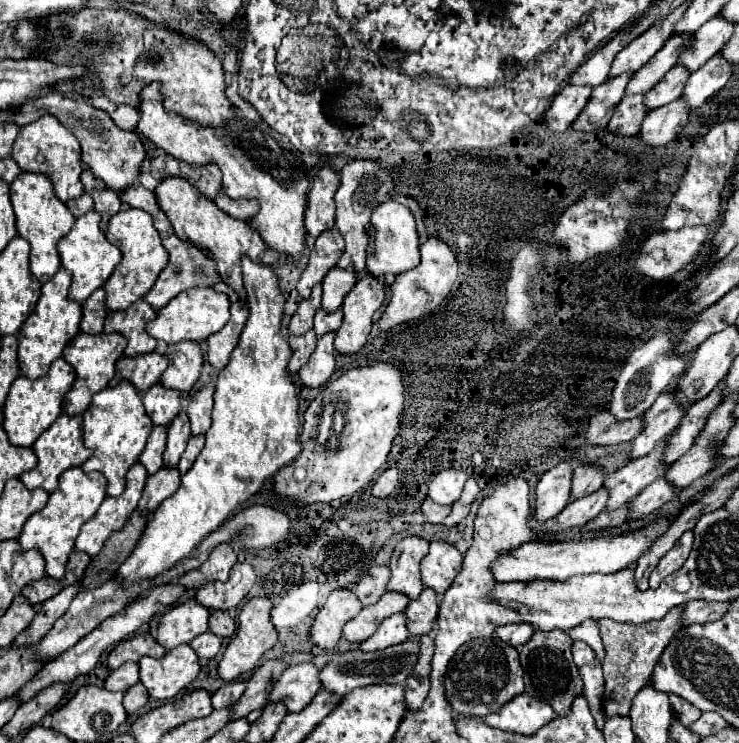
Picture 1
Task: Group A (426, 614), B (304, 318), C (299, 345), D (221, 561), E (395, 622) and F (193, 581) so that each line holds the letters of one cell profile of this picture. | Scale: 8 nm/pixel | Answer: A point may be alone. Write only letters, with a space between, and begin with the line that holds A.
A
B
C
D F
E

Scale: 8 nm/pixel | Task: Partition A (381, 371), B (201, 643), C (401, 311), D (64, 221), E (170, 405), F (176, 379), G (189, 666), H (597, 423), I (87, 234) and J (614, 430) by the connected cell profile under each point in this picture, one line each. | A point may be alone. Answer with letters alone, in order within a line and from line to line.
A
B
C
D
E
F
G
H J
I

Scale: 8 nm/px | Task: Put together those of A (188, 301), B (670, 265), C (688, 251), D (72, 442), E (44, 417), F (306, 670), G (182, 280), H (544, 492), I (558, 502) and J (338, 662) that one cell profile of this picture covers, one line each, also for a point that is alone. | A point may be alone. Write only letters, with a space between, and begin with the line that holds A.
A
B C
D
E
F
G
H I
J

